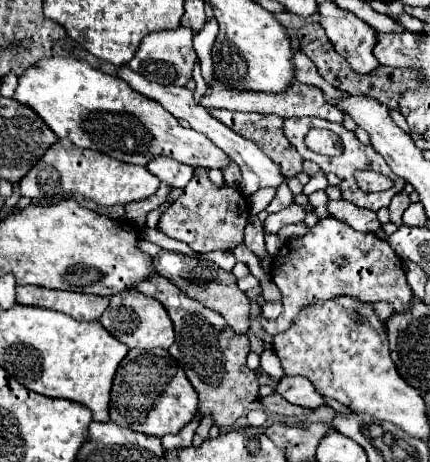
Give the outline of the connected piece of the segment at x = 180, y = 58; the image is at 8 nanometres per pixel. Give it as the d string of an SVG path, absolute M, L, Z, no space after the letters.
M179 27L175 31L161 31L161 33L151 33L143 39L139 45L139 51L135 57L129 61L129 67L143 75L147 81L155 81L161 85L179 85L185 87L189 79L193 77L193 69L199 63L199 57L193 49L193 37L195 33L187 27Z

